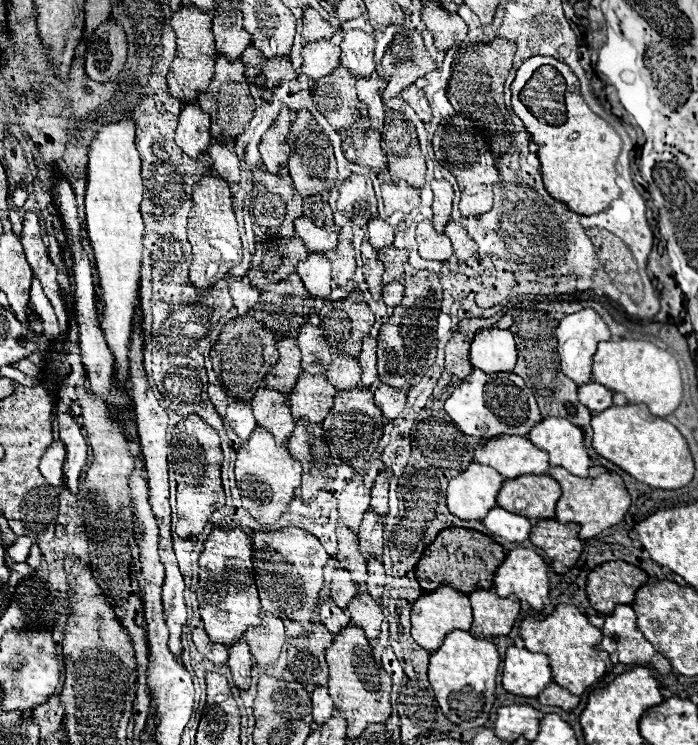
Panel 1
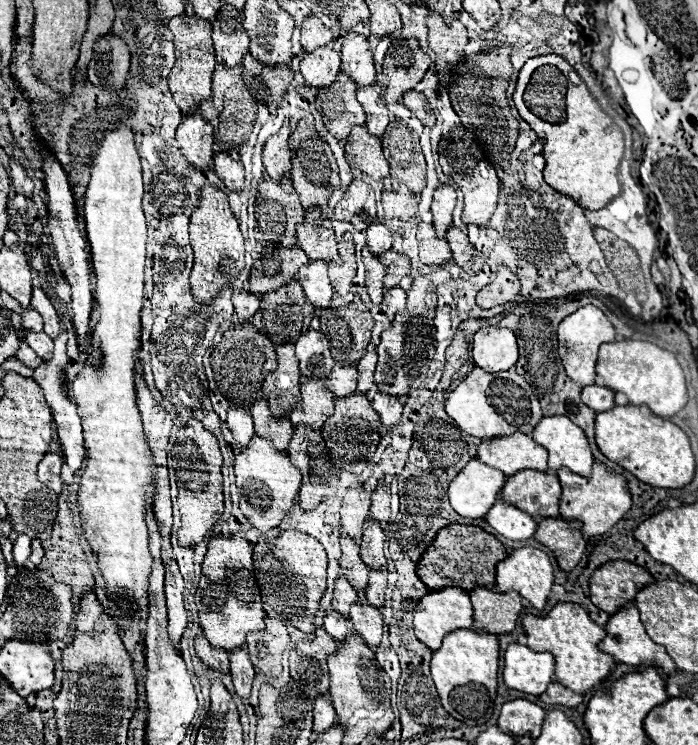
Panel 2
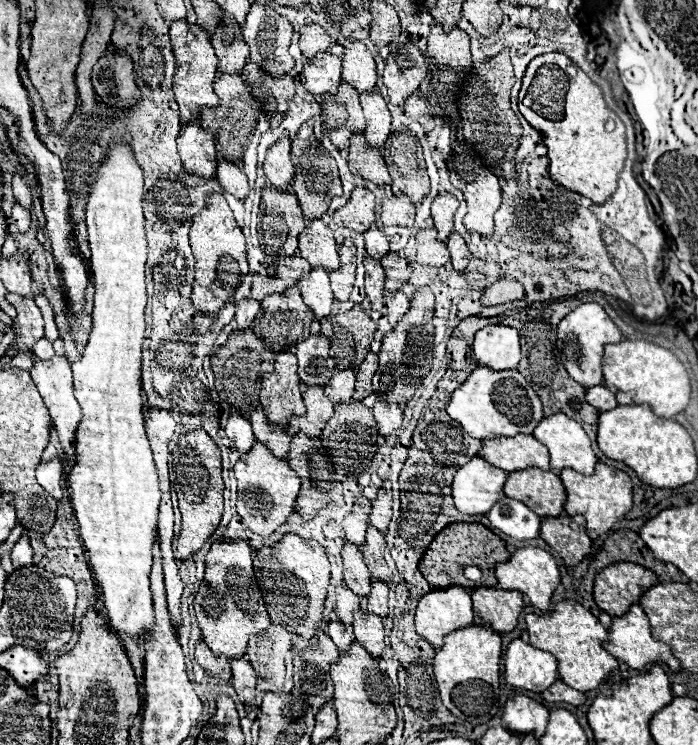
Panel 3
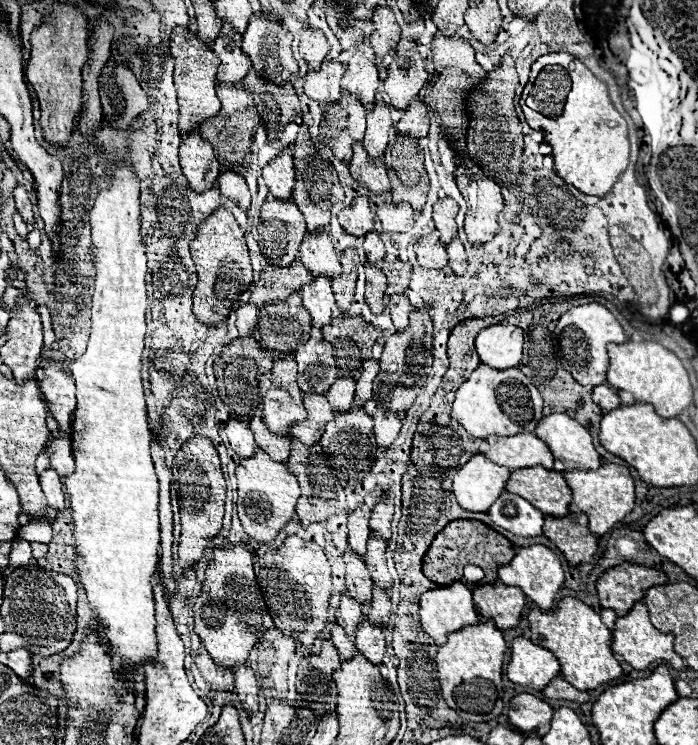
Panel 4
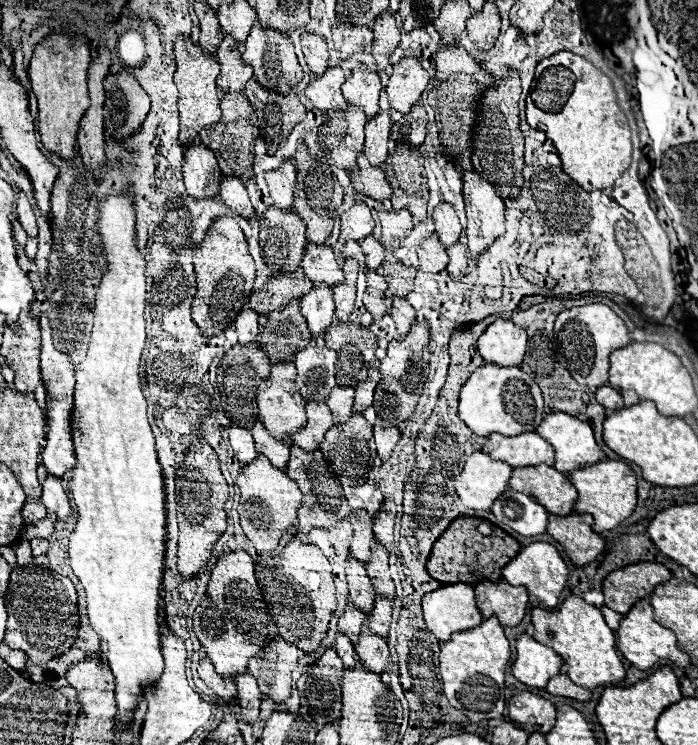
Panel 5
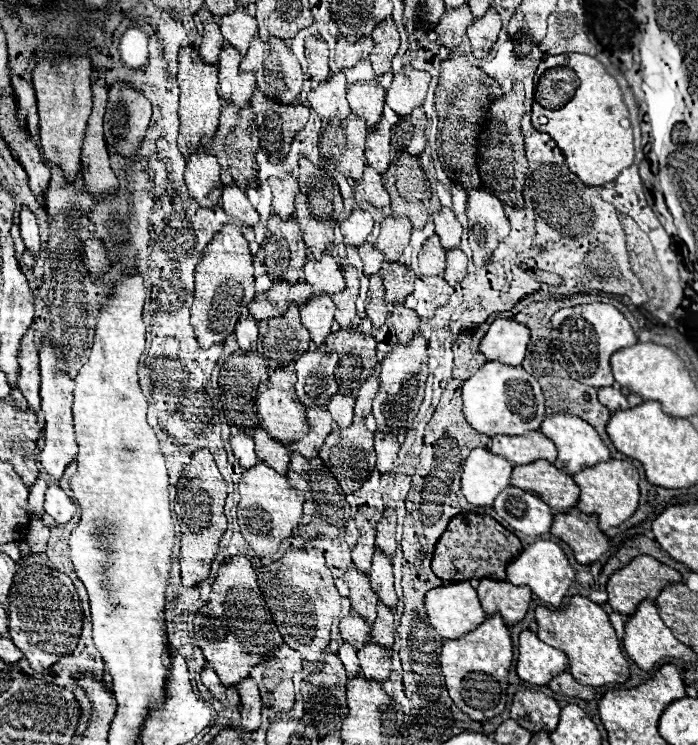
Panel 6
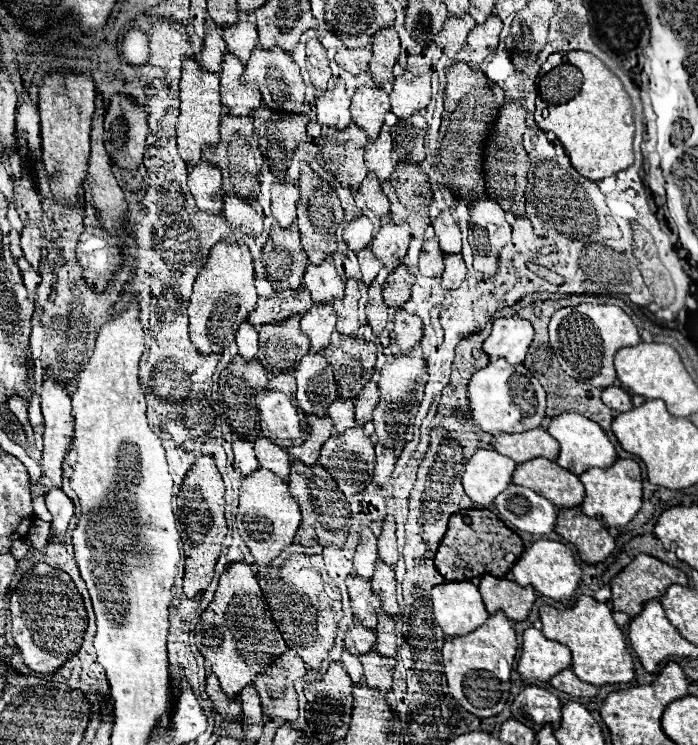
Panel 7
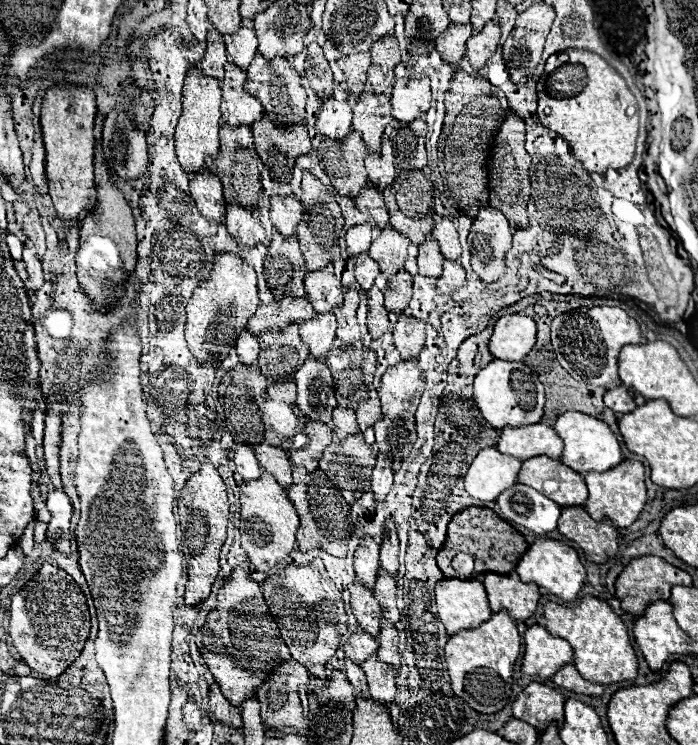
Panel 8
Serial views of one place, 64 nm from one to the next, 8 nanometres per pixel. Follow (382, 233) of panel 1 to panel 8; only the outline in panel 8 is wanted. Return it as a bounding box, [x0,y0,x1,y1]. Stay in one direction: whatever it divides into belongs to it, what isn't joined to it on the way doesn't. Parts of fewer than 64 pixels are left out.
[354,252,380,290]

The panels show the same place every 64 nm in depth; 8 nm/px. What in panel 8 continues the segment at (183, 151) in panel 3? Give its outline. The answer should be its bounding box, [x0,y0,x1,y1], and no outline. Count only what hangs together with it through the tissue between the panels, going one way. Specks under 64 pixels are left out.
[190,174,226,224]

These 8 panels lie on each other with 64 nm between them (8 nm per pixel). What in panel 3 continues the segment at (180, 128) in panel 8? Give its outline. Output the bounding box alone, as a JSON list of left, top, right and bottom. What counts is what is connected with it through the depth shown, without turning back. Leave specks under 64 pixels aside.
[170,20,218,126]

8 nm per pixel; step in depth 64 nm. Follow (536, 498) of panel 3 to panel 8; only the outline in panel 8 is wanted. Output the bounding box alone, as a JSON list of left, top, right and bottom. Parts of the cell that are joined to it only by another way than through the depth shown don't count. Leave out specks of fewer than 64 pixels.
[518,456,588,506]

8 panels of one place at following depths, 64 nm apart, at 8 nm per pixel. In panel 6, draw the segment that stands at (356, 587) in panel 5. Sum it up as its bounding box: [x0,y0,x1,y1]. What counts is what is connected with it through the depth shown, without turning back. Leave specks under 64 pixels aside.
[348,568,378,624]

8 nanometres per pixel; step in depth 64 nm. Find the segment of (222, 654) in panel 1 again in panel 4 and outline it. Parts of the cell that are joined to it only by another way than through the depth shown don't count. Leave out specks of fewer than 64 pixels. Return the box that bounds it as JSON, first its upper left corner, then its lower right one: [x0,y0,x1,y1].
[196,648,234,692]

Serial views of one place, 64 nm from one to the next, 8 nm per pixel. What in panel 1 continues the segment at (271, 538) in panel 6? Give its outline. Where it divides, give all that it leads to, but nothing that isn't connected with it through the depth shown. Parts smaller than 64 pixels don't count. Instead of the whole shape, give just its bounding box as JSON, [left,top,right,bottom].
[236,428,300,528]

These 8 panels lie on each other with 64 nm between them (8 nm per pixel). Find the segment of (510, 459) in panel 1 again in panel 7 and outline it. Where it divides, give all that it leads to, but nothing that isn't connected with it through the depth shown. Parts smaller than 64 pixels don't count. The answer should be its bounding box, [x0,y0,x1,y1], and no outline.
[494,426,560,464]

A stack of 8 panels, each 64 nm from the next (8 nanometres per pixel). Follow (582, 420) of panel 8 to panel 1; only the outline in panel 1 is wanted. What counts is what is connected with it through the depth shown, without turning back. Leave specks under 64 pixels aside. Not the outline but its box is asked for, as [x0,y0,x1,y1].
[530,418,590,478]

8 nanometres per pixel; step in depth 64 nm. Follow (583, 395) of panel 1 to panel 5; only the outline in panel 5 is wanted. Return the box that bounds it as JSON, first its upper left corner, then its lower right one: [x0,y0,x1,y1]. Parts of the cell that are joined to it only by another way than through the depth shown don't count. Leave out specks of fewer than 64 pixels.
[596,386,624,410]

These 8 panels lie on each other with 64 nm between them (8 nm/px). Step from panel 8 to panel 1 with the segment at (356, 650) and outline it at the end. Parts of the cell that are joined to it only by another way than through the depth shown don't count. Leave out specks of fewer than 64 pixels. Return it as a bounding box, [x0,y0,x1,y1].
[332,570,356,608]

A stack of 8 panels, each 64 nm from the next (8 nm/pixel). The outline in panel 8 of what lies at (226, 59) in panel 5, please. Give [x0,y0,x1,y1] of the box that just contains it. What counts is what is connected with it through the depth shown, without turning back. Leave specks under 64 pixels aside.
[220,62,264,126]

